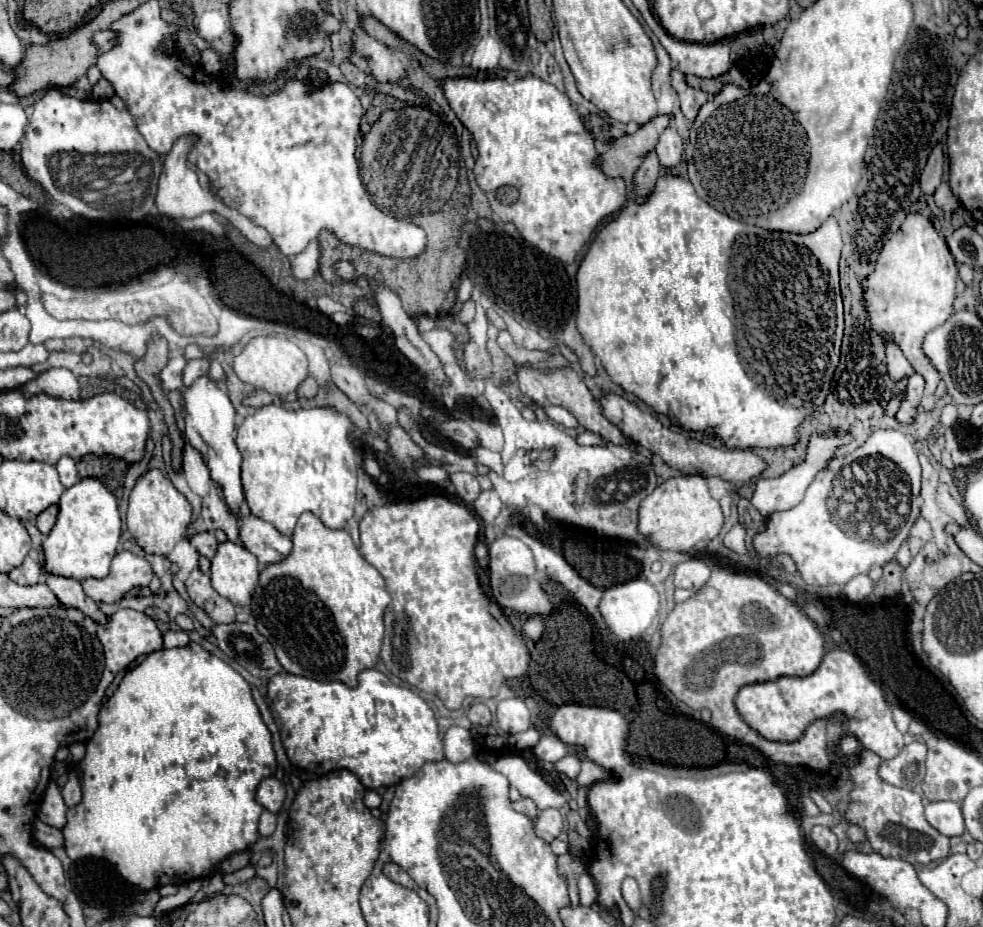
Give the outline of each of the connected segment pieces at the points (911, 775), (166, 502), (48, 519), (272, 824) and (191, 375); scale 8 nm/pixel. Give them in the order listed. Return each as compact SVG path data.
M914 740L914 742L906 744L896 758L884 760L884 764L880 766L880 778L892 786L914 788L924 780L924 760L926 760L926 744L920 740Z
M150 468L144 472L128 498L126 524L130 534L148 554L170 554L176 542L180 542L186 534L186 526L192 522L192 506L184 494L176 490L172 480L162 474L158 468Z
M48 506L44 512L40 512L36 516L36 526L42 534L48 534L56 522L56 516L58 516L58 506Z
M264 810L260 816L258 828L260 828L260 838L268 838L276 830L276 816L270 814L268 810Z
M202 358L188 360L184 366L184 386L190 386L202 374L208 374L208 362Z

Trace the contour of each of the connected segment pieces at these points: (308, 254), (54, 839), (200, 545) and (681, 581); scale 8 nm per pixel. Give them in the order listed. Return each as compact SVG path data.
M312 240L304 248L304 252L296 254L294 258L290 258L292 276L296 280L312 280L320 272L320 258L322 258L320 244L318 244L318 240Z
M40 820L34 822L34 838L38 842L42 842L46 848L58 848L58 846L64 846L64 838L62 838L62 832L58 828L52 828Z
M210 532L194 534L194 536L190 538L190 544L192 544L202 556L206 556L206 558L212 558L214 552L216 552L216 546L218 546L216 538L214 538Z
M696 558L684 560L674 570L674 586L676 588L690 588L698 590L710 578L710 568Z

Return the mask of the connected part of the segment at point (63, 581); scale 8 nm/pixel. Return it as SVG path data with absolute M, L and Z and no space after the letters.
M40 550L40 566L42 566L42 580L48 584L48 588L54 592L54 596L58 598L60 604L64 604L66 608L78 608L80 612L88 614L90 618L94 618L96 622L104 622L106 614L102 614L96 606L96 602L92 602L78 580L74 578L66 578L66 576L58 576L52 572L44 570L44 552Z

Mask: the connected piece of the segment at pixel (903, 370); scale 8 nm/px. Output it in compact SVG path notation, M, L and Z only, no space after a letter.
M888 338L888 346L886 346L886 362L888 362L888 370L890 370L890 376L894 380L900 380L904 376L912 376L914 374L914 368L910 366L908 358L904 356L904 352L900 350L900 346Z

